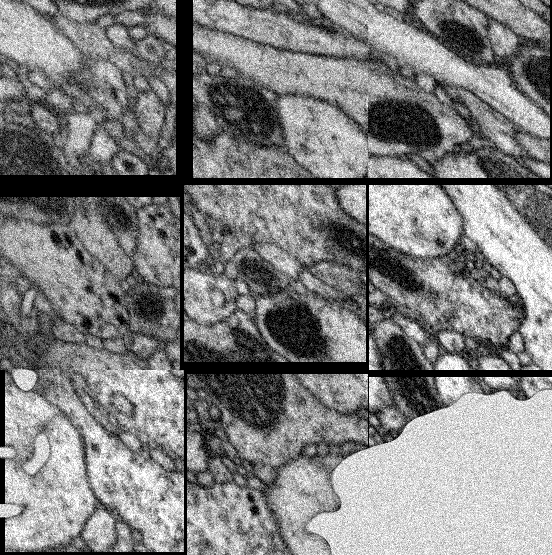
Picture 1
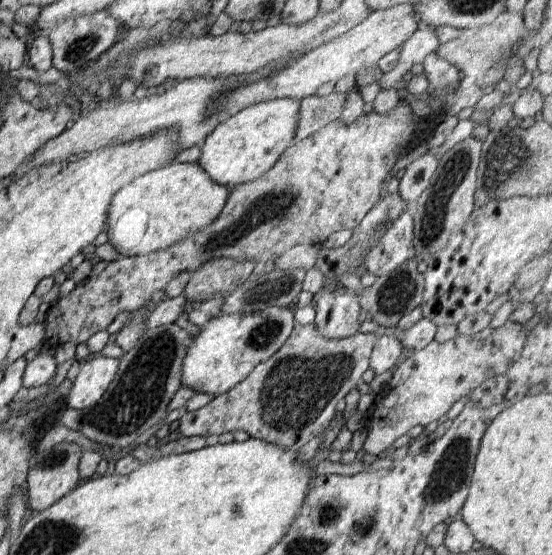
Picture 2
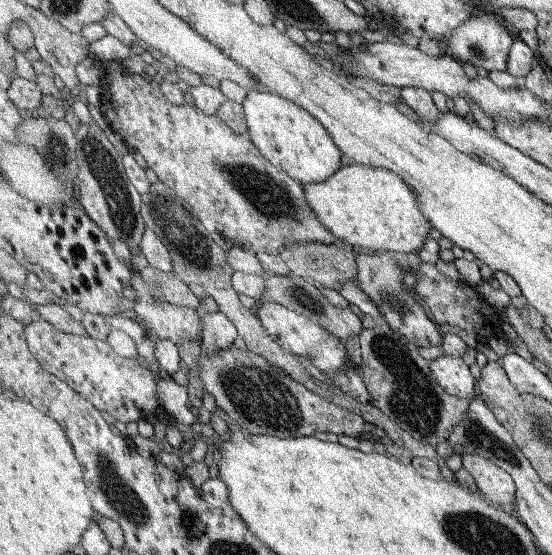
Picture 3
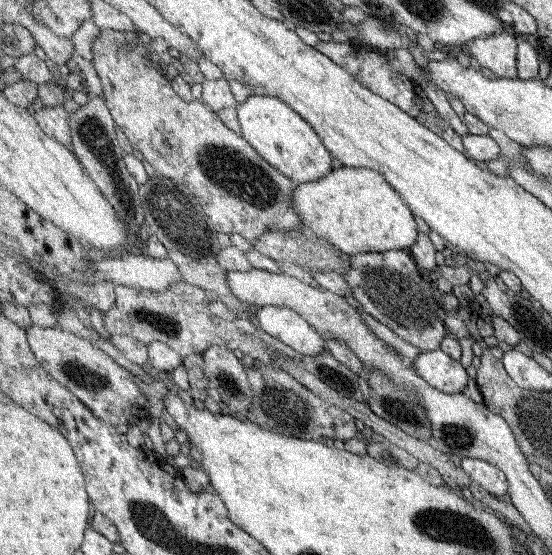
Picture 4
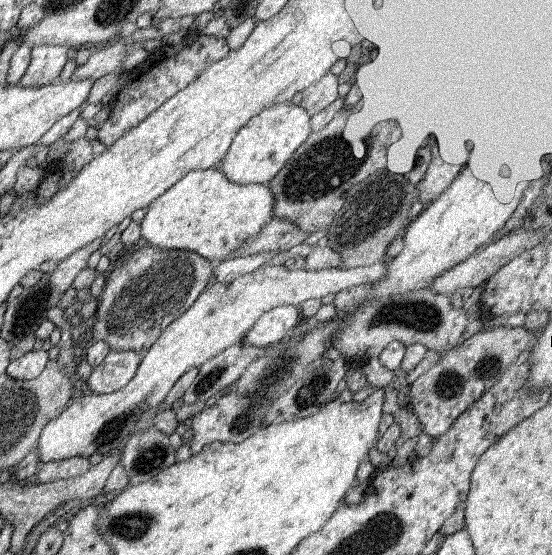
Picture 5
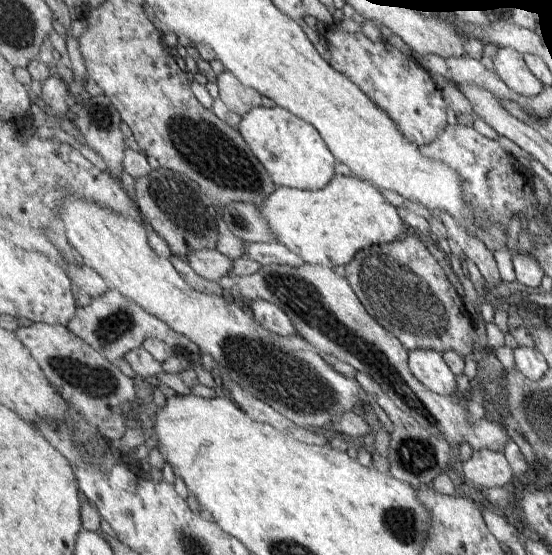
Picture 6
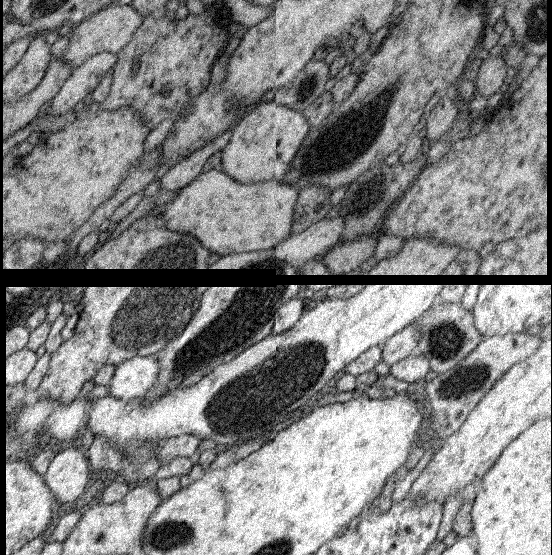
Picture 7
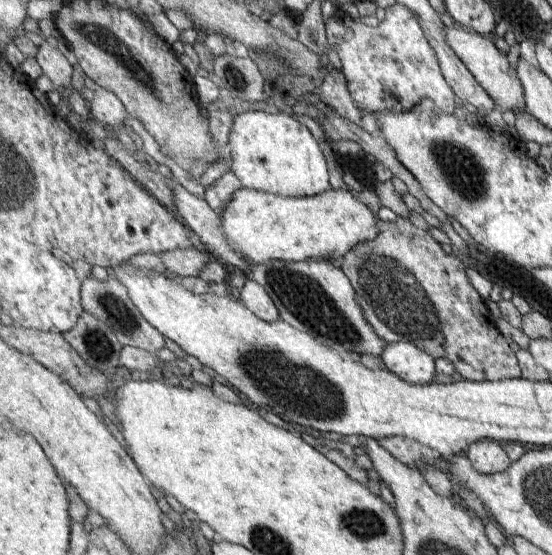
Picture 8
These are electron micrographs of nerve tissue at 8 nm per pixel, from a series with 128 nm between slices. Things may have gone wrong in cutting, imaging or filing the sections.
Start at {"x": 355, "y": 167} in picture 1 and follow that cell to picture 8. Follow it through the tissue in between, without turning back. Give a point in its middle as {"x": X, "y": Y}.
{"x": 272, "y": 153}

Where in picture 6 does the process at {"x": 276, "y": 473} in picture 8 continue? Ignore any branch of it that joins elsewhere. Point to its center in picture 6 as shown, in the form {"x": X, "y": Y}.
{"x": 349, "y": 535}

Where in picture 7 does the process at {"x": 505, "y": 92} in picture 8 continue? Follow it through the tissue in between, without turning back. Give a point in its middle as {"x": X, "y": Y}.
{"x": 107, "y": 31}

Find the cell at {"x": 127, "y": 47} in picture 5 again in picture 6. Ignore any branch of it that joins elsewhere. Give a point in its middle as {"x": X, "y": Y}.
{"x": 460, "y": 70}

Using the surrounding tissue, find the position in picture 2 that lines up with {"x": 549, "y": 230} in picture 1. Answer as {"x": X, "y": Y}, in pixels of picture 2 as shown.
{"x": 3, "y": 230}

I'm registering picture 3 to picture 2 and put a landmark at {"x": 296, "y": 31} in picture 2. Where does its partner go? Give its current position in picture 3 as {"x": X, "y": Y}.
{"x": 255, "y": 31}

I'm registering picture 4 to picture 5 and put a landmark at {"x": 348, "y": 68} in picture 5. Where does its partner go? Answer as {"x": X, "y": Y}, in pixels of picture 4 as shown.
{"x": 203, "y": 68}

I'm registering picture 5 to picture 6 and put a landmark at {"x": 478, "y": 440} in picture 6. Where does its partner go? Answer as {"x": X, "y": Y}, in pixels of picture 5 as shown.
{"x": 73, "y": 440}

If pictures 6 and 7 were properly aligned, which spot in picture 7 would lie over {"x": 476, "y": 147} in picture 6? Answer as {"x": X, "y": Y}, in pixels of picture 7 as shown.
{"x": 78, "y": 138}

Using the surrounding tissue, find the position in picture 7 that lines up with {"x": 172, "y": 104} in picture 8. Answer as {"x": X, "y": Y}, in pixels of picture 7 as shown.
{"x": 373, "y": 101}

